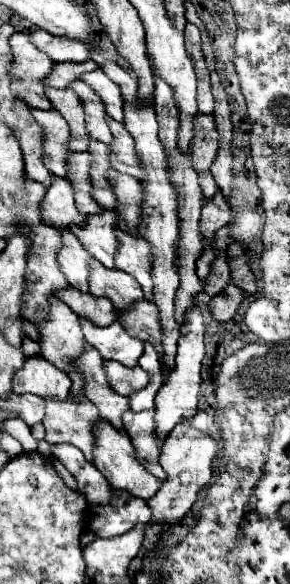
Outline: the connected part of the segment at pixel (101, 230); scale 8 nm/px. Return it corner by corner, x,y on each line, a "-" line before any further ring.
102,209
100,215
88,215
88,227
76,227
76,231
72,231
82,247
86,247
86,251
96,257
100,263
104,263
104,267
108,269
116,269
114,265
114,253
118,247
118,239
116,239
116,213

